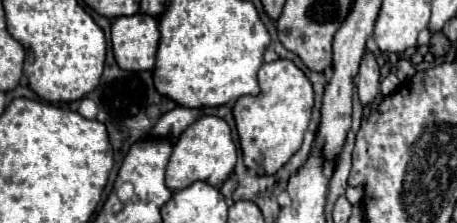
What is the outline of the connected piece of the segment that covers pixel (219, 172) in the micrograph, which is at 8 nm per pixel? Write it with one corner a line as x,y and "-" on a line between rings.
203,115
203,117
199,117
199,121
191,123
181,133
181,137
175,141
173,153
171,153
169,165
167,165
165,185
173,193
185,189
187,185
191,185
195,181
205,181
213,187
219,187
233,173
235,161
237,161
237,149
235,149
235,143
231,139
229,125
221,117

